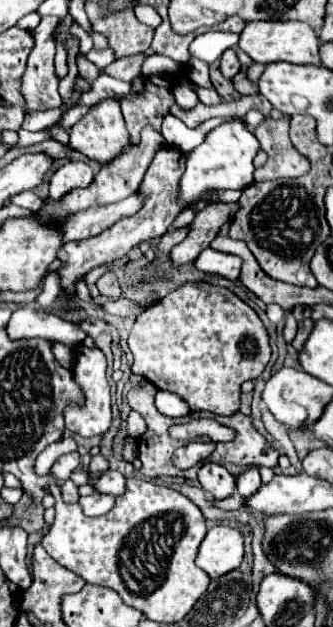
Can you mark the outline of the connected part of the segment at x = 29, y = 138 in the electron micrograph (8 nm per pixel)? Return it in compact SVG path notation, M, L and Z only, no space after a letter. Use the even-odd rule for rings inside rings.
M48 127L48 129L42 129L42 131L36 131L36 133L32 133L32 131L26 131L26 129L20 128L17 133L20 135L20 139L18 139L18 147L28 147L28 145L36 145L36 143L42 143L42 141L46 141L46 139L50 139L50 131L52 127Z

